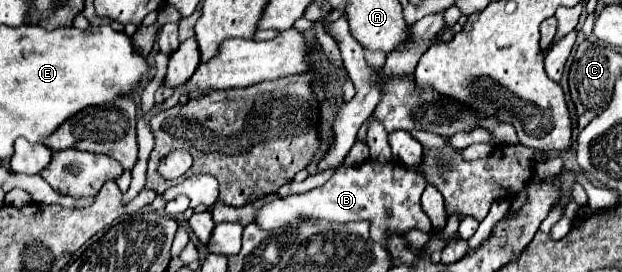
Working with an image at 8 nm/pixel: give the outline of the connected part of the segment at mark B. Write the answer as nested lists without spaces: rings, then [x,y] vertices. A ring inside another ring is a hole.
[[[367,160],[367,162],[355,164],[355,166],[339,166],[335,170],[335,174],[323,186],[313,188],[305,194],[279,198],[279,200],[267,204],[265,208],[261,208],[257,214],[257,224],[265,230],[277,230],[277,228],[287,228],[293,222],[307,222],[307,220],[325,220],[325,222],[341,222],[341,224],[367,220],[371,224],[371,240],[381,244],[383,248],[387,248],[391,236],[405,238],[405,234],[411,230],[423,230],[425,234],[435,236],[435,230],[433,230],[427,214],[423,214],[423,210],[419,206],[419,198],[421,198],[425,186],[426,180],[423,178],[423,174],[419,174],[417,170],[409,170],[405,166],[399,166],[397,162]]]

